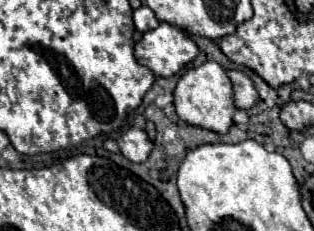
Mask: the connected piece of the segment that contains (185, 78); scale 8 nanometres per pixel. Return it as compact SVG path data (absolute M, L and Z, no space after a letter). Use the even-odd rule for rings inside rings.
M205 62L197 68L189 68L177 82L173 92L173 106L177 116L193 126L207 128L219 134L227 134L227 130L233 124L235 104L233 104L233 92L231 92L231 80L227 80L225 70L217 62Z

